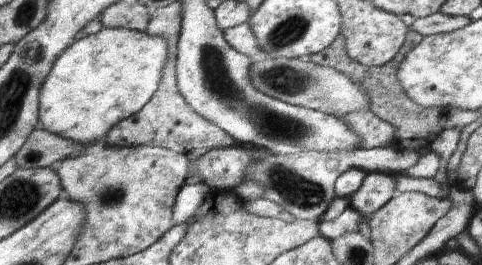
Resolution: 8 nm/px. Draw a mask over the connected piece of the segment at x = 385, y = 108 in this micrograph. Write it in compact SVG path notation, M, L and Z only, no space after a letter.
M412 29L406 32L405 40L402 42L397 54L383 66L368 67L349 58L345 48L344 36L338 34L336 39L325 49L311 57L311 60L318 65L333 67L336 71L349 75L356 83L362 84L371 97L370 111L381 120L388 122L395 129L395 145L402 149L416 150L430 147L435 138L442 132L441 119L444 113L442 108L423 108L420 104L414 103L406 97L403 87L397 80L397 67L403 61L405 55L423 37Z

